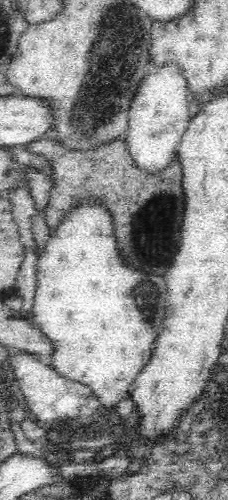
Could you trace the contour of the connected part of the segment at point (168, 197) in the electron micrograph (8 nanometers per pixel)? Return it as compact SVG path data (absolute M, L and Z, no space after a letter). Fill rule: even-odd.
M45 136L24 146L51 162L53 176L49 202L44 210L45 222L51 230L71 207L89 195L109 207L115 221L115 236L121 255L129 265L162 277L179 251L181 222L185 212L183 167L178 154L162 169L148 171L137 166L126 140L111 139L86 149L67 147L54 136Z

